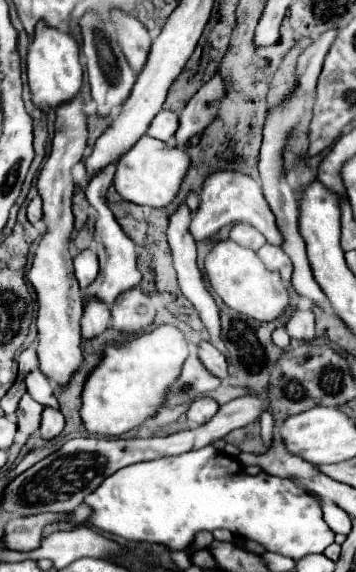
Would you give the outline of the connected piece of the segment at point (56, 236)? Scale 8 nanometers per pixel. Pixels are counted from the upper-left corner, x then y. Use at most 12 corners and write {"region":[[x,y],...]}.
{"region":[[82,97],[56,109],[38,177],[46,233],[28,279],[38,359],[52,387],[84,363],[68,251],[72,167],[86,149]]}

